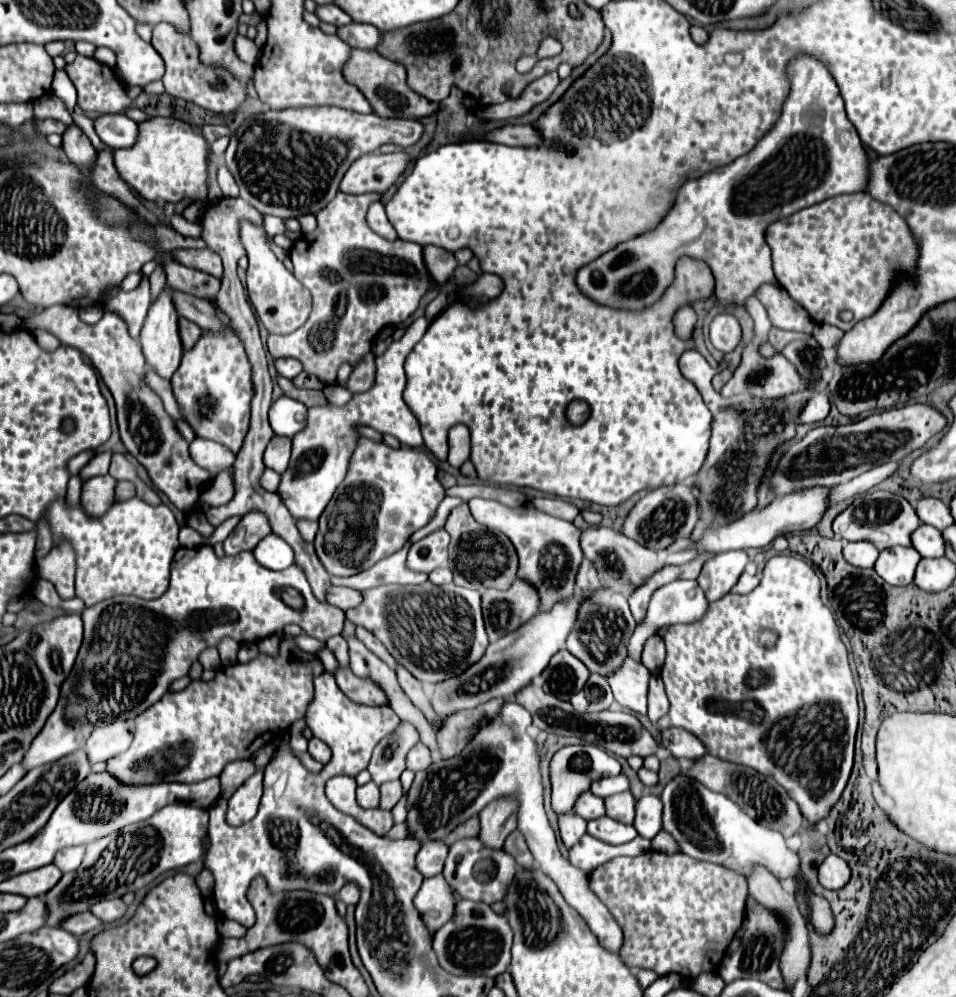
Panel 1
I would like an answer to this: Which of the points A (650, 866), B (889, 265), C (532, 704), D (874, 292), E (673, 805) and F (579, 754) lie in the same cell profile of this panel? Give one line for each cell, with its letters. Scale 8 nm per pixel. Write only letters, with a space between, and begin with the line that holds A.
A
B D
C
E
F

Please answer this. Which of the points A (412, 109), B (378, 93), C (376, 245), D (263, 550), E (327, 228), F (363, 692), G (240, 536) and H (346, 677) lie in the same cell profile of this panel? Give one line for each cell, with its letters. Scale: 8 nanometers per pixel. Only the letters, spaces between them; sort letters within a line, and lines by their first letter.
A B
C E
D
F H
G

